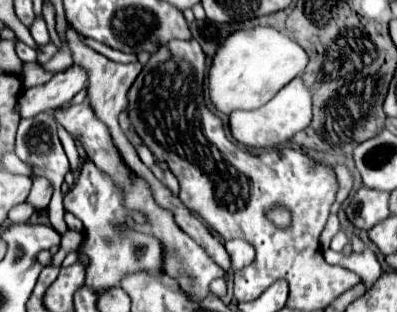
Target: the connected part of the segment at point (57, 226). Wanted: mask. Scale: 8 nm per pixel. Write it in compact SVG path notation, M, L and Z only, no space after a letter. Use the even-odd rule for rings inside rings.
M51 111L47 113L39 113L35 115L35 119L23 119L19 123L19 129L17 129L17 139L15 139L15 153L17 157L27 163L31 169L33 169L33 175L35 177L45 177L51 181L53 185L53 195L48 205L48 218L52 227L60 234L64 234L68 227L64 221L65 208L63 205L63 194L61 192L61 183L65 179L65 175L69 173L69 161L67 161L67 155L61 147L61 141L57 137L57 121L53 117Z

